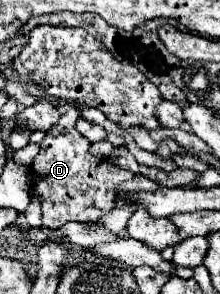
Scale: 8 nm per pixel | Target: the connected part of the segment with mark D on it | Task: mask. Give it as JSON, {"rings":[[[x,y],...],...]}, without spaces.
{"rings":[[[58,101],[58,123],[48,131],[40,143],[40,153],[34,157],[32,171],[32,195],[42,199],[42,225],[58,229],[68,221],[98,221],[110,213],[116,189],[122,181],[132,179],[134,173],[118,167],[108,157],[94,157],[90,153],[90,141],[74,127],[78,109],[72,103]]]}

